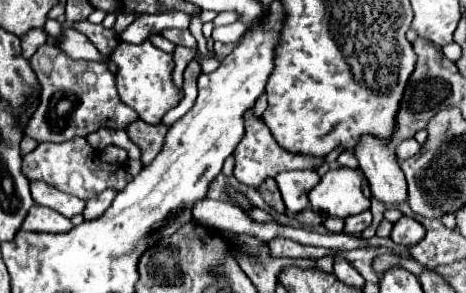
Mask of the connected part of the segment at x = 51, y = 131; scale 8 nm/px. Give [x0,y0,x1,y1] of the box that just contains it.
[25,44,137,142]

